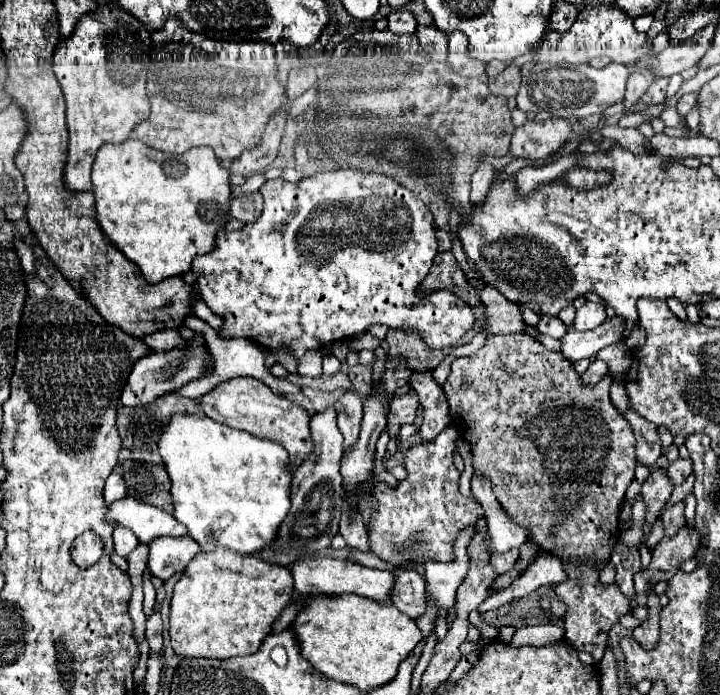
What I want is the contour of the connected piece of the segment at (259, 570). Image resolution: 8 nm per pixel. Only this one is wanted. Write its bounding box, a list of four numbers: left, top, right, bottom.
[170,549,292,659]

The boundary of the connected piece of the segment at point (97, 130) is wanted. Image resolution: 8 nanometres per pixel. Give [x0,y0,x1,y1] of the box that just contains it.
[54,3,150,191]

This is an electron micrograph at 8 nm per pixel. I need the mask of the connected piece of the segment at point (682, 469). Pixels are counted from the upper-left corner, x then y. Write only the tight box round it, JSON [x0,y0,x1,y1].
[668,457,692,485]

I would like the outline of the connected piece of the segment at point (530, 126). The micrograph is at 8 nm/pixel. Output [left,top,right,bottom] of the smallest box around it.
[508,117,572,159]

